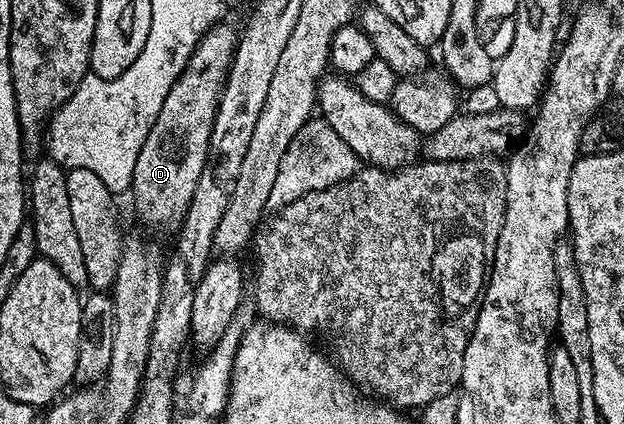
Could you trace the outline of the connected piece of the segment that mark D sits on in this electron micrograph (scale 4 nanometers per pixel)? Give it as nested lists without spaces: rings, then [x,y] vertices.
[[[227,22],[216,23],[201,37],[185,69],[177,77],[173,89],[169,89],[165,105],[161,105],[161,113],[157,113],[157,121],[153,121],[149,137],[145,137],[145,145],[141,145],[141,153],[137,153],[137,165],[133,165],[130,194],[135,195],[136,213],[151,227],[178,228],[183,222],[183,216],[187,214],[189,201],[193,201],[193,189],[197,189],[201,181],[201,173],[207,160],[207,146],[211,143],[213,121],[219,108],[219,95],[223,92],[223,84],[227,82],[231,59],[235,56],[235,47],[239,43],[237,27]]]

